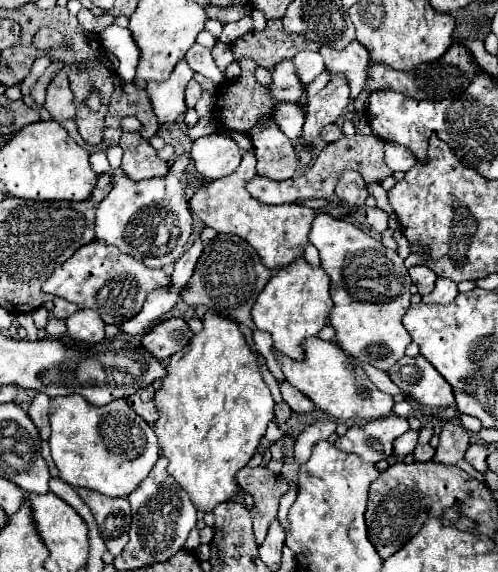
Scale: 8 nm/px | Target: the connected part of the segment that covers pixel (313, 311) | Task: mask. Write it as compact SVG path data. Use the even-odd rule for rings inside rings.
M296 259L292 267L282 267L272 271L270 281L258 295L254 307L252 307L252 319L258 329L268 331L274 339L274 347L292 357L292 359L304 359L304 351L300 343L306 337L318 335L318 331L326 325L326 319L332 309L330 299L330 279L328 273L320 267L312 267L306 259Z

